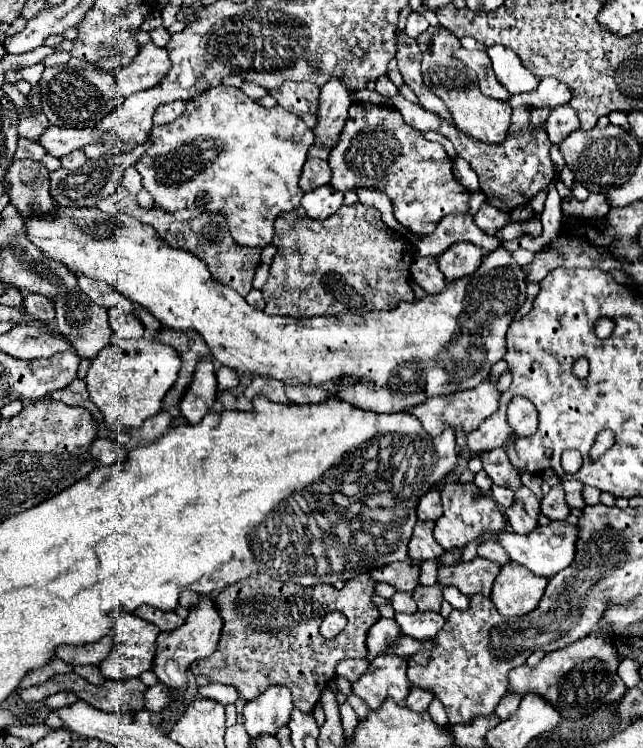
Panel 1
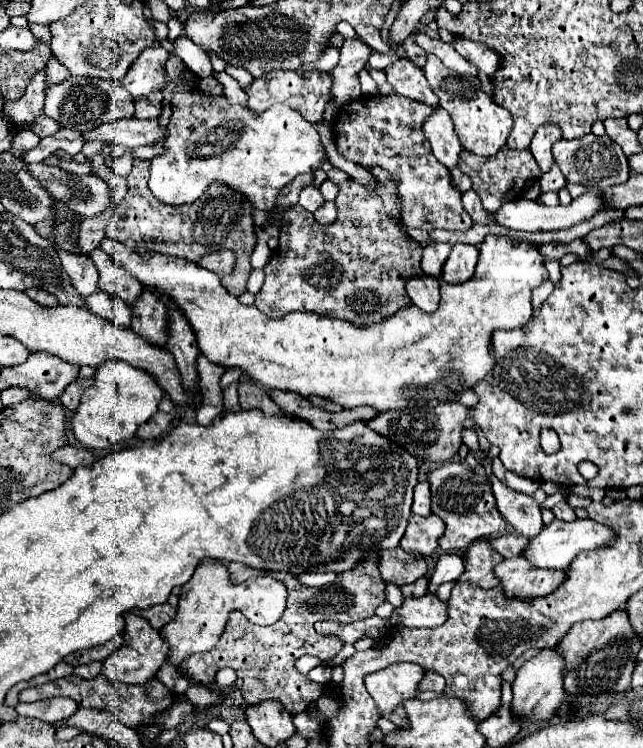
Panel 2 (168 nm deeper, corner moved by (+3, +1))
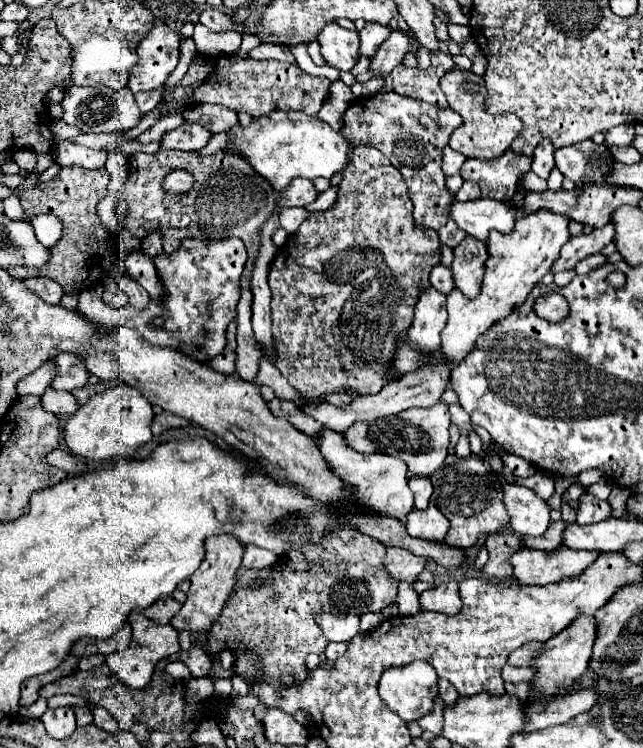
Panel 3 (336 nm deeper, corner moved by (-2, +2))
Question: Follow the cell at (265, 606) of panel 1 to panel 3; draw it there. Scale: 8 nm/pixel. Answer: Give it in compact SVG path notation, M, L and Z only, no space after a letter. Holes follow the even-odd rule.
M337 524L333 530L329 530L329 526L327 526L327 530L323 532L321 544L305 544L305 546L295 546L295 548L291 548L285 556L279 558L277 568L281 568L281 570L277 570L277 572L271 572L271 570L253 570L253 568L241 566L241 568L237 570L237 582L235 582L235 588L233 588L233 592L231 592L231 596L229 596L229 600L227 600L227 604L225 604L221 616L219 616L219 620L215 620L215 624L211 626L209 640L207 640L209 652L215 654L215 652L221 652L221 650L225 650L225 648L231 648L231 650L237 654L237 660L235 660L235 664L233 664L233 670L235 670L235 674L239 674L239 676L245 678L247 682L265 682L265 684L283 686L283 684L279 682L279 678L281 678L283 674L293 674L293 676L297 678L297 680L295 680L295 686L299 686L299 684L307 678L307 672L309 672L307 666L305 666L307 654L311 654L311 652L323 654L323 652L325 652L325 646L327 646L327 638L321 634L319 626L317 626L315 620L313 620L315 614L321 614L321 612L339 612L339 614L357 614L357 616L361 616L361 614L367 614L367 612L381 612L385 606L389 606L389 604L395 602L399 582L385 570L383 560L385 560L385 546L383 546L381 542L377 542L377 540L373 540L373 538L369 538L369 536L363 536L363 534L359 534L359 532L355 532L355 530L347 528L347 526ZM255 578L273 580L273 584L263 586L263 588L259 588L259 590L251 590L249 584L251 584L251 580L255 580Z

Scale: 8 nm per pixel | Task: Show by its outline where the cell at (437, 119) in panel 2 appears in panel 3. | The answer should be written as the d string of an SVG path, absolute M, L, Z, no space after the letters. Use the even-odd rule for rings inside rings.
M449 146L443 148L443 172L445 172L445 176L459 174L459 168L463 162L465 162L465 156L461 156L459 152L453 152Z

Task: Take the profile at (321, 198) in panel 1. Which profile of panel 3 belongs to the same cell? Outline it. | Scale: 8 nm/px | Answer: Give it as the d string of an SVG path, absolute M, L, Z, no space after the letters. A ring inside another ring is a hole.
M305 178L291 180L291 184L281 192L281 204L285 208L289 208L289 206L307 206L315 198L317 198L317 192L313 188L313 182L305 180Z

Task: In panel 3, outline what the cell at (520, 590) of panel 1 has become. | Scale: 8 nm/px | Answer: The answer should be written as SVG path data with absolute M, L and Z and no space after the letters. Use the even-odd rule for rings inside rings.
M521 548L511 556L511 564L521 584L547 586L581 574L597 556L599 552L575 552L573 548L557 548L555 552Z

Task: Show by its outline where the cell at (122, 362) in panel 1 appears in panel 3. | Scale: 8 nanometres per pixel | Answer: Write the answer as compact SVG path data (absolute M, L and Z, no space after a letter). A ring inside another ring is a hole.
M119 384L93 396L85 406L81 406L65 424L65 444L71 454L89 458L93 462L129 458L141 444L147 444L151 436L153 410L147 398L127 384Z

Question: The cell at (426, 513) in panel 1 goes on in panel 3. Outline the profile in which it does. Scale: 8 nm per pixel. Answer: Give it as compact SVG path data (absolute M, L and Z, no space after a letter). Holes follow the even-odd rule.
M413 476L413 478L409 480L409 488L411 488L413 494L415 494L415 508L417 508L417 510L425 510L427 504L429 504L431 492L433 492L431 480L429 480L427 476Z

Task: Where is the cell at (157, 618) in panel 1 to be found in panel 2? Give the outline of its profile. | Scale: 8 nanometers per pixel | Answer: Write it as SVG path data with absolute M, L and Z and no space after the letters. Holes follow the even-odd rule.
M168 603L152 605L150 609L134 609L134 613L148 619L154 629L162 629L166 623L170 623L176 617L176 609L170 607Z

